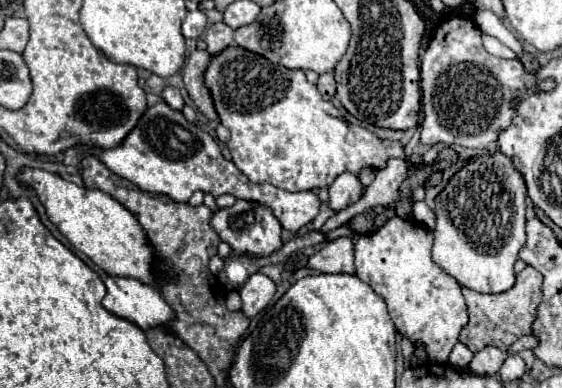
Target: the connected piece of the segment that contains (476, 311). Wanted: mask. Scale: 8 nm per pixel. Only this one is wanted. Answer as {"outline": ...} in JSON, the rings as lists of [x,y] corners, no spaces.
{"outline":[[[526,266],[520,274],[516,274],[516,284],[500,294],[480,294],[470,288],[462,288],[468,306],[468,324],[460,332],[460,342],[468,346],[472,352],[480,352],[486,346],[498,346],[500,350],[508,350],[520,336],[532,334],[532,320],[536,316],[536,308],[542,300],[542,274]]]}

